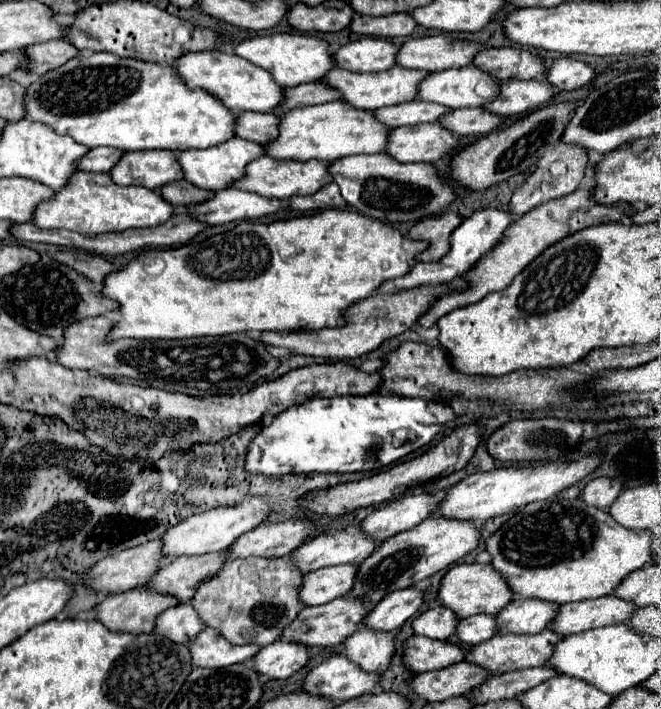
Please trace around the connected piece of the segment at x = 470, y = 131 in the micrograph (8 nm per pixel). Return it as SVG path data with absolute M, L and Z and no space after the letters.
M476 107L448 111L438 121L444 125L444 129L450 129L454 135L464 137L464 135L486 135L494 131L502 123L502 117Z

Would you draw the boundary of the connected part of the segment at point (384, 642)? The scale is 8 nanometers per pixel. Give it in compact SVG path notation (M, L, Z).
M366 627L354 631L346 643L346 657L366 673L384 673L394 653L394 633L378 633Z

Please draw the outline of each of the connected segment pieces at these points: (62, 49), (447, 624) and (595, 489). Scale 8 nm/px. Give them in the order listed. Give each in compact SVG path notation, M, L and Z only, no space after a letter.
M58 39L58 41L46 41L46 43L32 45L30 49L22 49L22 53L30 53L30 57L34 57L34 61L30 61L30 69L22 69L22 71L42 75L50 69L56 69L58 65L64 65L68 59L76 57L78 49Z
M430 607L412 619L412 629L416 635L446 641L456 631L458 617L446 607Z
M596 477L580 491L580 499L586 505L594 505L598 509L606 509L606 507L610 507L614 503L614 499L618 497L620 491L622 491L622 485L616 479Z

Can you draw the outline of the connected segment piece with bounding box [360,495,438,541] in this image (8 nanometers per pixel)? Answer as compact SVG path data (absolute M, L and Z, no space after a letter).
M404 495L370 513L360 523L360 531L370 539L386 541L388 537L412 529L414 525L424 521L436 507L436 501L438 497L434 495Z

